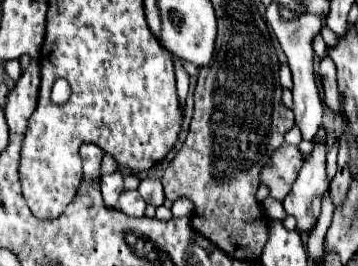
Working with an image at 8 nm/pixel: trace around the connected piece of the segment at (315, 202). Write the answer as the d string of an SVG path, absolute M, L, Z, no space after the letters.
M315 145L309 159L305 161L291 193L283 201L285 211L295 217L297 231L309 233L321 211L321 199L329 191L329 179L325 171L325 145Z

